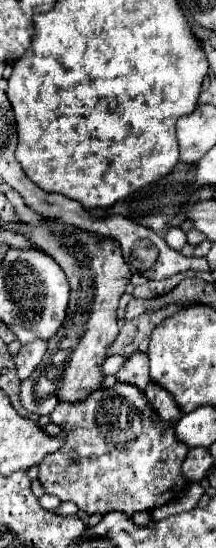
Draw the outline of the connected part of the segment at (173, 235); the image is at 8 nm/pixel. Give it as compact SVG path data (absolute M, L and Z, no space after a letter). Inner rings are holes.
M170 228L168 234L166 234L166 244L174 250L180 250L184 244L186 244L186 234L180 230L180 228Z

